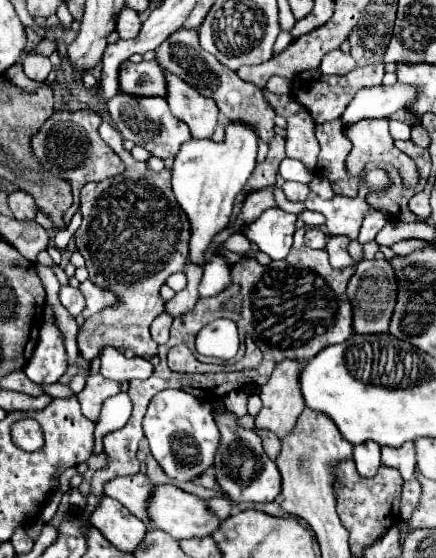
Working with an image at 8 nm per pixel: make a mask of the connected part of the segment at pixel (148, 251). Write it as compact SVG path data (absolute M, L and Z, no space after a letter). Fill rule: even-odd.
M101 123L99 133L125 163L125 173L83 187L83 223L75 231L75 245L85 257L89 279L99 283L99 287L117 291L117 295L121 295L121 307L111 307L109 311L89 317L79 329L77 343L87 361L91 361L103 345L133 349L139 357L149 359L157 355L157 343L151 339L149 327L151 321L165 311L165 303L157 303L159 289L169 275L183 271L189 253L191 227L171 191L171 169L165 167L161 173L155 173L147 163L135 161L123 147L121 133L111 123Z

